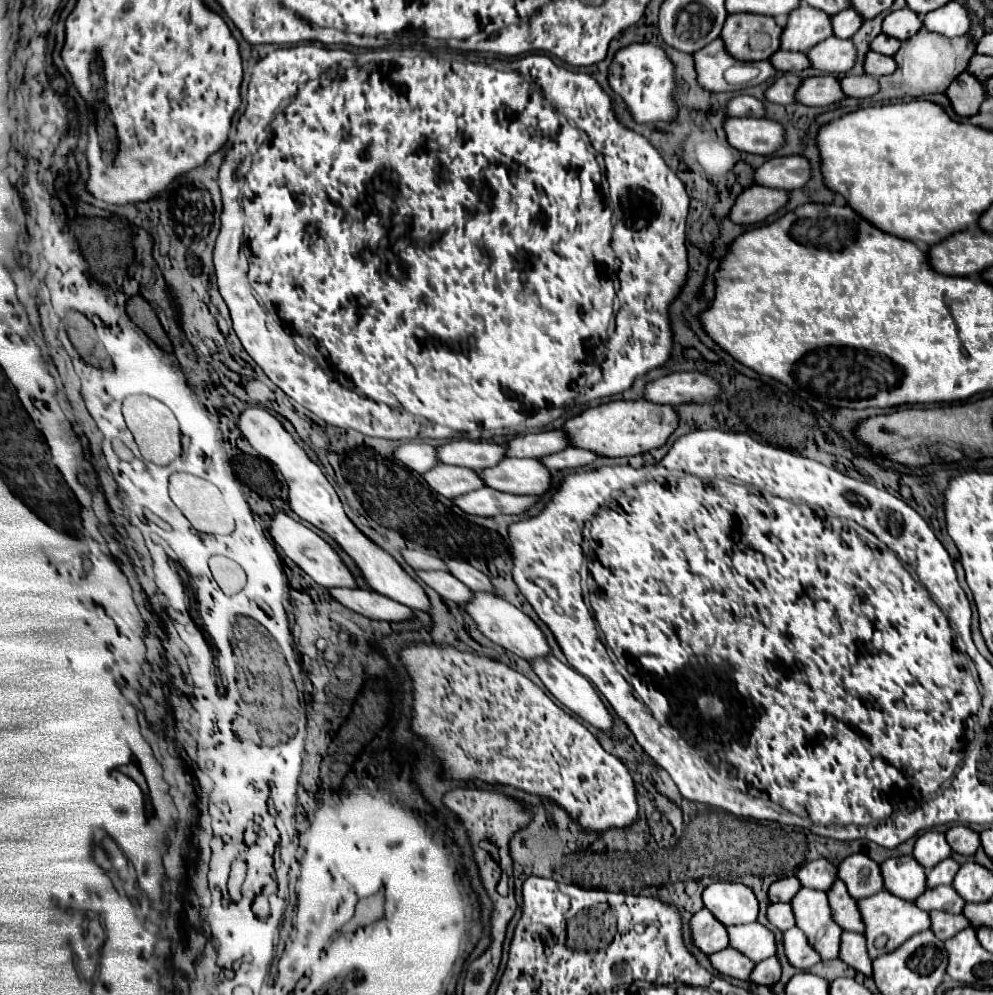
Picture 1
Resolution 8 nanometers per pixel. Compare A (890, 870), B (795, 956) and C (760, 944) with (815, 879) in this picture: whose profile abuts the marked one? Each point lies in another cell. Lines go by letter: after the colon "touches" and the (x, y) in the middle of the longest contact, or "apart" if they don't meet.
A: apart
B: apart
C: apart

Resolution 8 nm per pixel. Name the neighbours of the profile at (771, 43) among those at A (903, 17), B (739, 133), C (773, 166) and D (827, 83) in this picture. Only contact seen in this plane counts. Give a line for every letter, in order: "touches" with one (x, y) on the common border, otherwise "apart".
A: apart
B: apart
C: apart
D: apart

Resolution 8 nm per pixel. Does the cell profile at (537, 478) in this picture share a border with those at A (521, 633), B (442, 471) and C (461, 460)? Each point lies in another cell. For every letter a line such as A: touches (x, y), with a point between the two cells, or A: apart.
A: apart
B: touches (479, 478)
C: touches (491, 466)

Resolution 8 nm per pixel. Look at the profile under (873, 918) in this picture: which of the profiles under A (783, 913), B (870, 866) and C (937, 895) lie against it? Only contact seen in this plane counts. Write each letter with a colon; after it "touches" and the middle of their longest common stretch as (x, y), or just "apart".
A: apart
B: touches (870, 896)
C: touches (920, 908)

